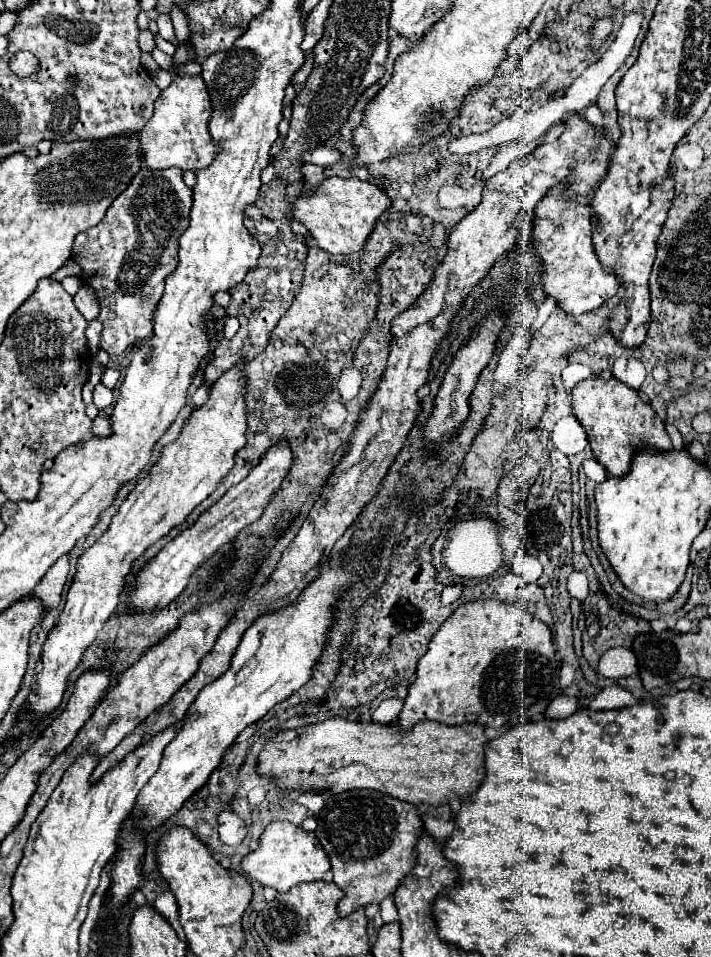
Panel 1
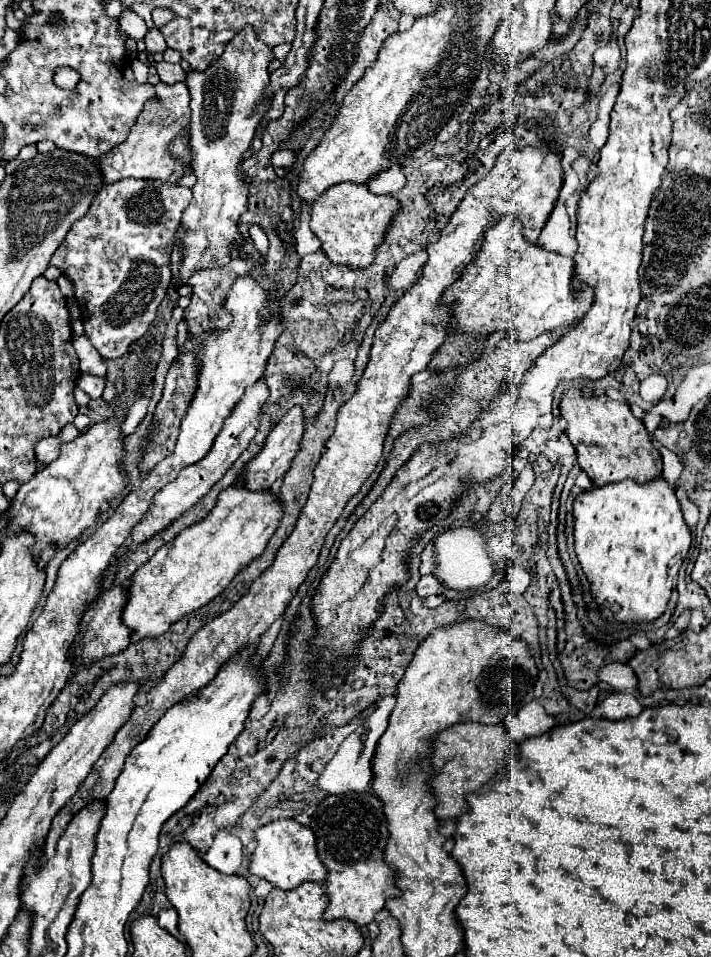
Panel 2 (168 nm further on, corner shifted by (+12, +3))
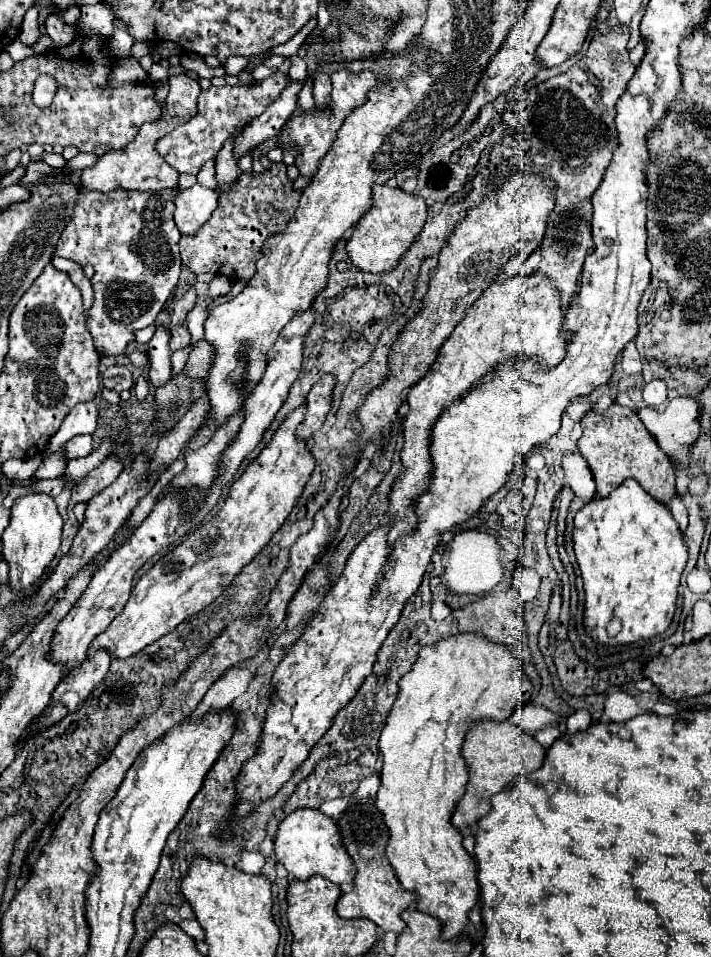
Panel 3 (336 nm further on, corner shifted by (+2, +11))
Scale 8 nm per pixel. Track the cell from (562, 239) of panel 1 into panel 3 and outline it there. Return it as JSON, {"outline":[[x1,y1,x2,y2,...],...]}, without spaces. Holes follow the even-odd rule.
{"outline":[[542,274,526,278,516,276,504,282,494,282,488,290,484,290,476,304,466,310,464,320,454,328,450,338,438,350,438,358,430,372,410,388,406,398,410,408,402,424,404,448,400,452,404,468,394,480,390,506,386,510,386,518,390,520,388,546,394,546,400,536,416,532,414,504,428,490,428,476,434,470,430,458,430,432,446,406,468,394,480,382,490,382,498,370,504,370,504,366,534,362,534,368,538,370,554,368,566,354,566,342,558,336,562,320,560,294]]}

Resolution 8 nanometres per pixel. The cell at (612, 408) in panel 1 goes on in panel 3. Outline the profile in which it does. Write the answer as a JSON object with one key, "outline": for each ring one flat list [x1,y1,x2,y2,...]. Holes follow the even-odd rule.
{"outline":[[612,404,602,414,588,412,580,424,584,434,578,440,578,448,590,466,600,498,606,498,624,480,634,478,652,498,656,498,664,506,670,504,670,500,676,496,672,464,660,450,656,440,650,436,650,432,644,428,642,420,634,410,624,408,620,404]]}

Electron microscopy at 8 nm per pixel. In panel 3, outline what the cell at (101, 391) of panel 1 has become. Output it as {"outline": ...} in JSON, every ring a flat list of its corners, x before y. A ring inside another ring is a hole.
{"outline":[[112,366,102,374,102,384,104,388,120,394,124,390,130,390,136,384,136,380,134,380,134,374,126,366]]}

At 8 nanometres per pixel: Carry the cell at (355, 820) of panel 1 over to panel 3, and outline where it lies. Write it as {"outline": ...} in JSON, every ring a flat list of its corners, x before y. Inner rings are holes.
{"outline":[[368,802,368,806,354,806,352,810,348,810,348,814,344,814,344,818,338,820,338,826,344,838,344,846,358,868,352,890,348,894,342,894,336,904,338,916,348,918,348,920,368,918,376,926,380,926,384,932,402,934,402,930,406,928,406,922,400,918,400,914,406,908,414,906,414,894,402,888,402,884,398,882,394,874,394,868,386,860,384,848,390,834,382,820,382,814,374,808,374,802]]}

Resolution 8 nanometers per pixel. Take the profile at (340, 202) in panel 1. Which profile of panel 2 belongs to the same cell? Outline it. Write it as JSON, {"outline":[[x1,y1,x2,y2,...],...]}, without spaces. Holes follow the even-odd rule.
{"outline":[[342,182,330,186,310,206,310,228,320,238,322,250,334,264,346,264,352,268,366,268,374,260,374,250,382,242,386,226,400,208,400,202,394,196,376,196,368,192,364,184]]}

